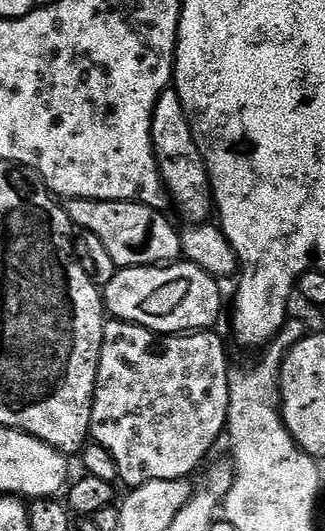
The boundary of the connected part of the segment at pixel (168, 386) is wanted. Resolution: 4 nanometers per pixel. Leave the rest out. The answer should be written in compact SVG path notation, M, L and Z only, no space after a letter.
M109 318L105 322L96 392L92 398L90 435L114 457L120 474L119 482L125 483L125 488L140 487L150 481L188 479L191 471L201 470L212 446L219 441L220 435L222 439L225 434L230 405L230 360L223 337L216 333L209 329L160 335L157 331L139 327L136 323L123 323L120 319Z

